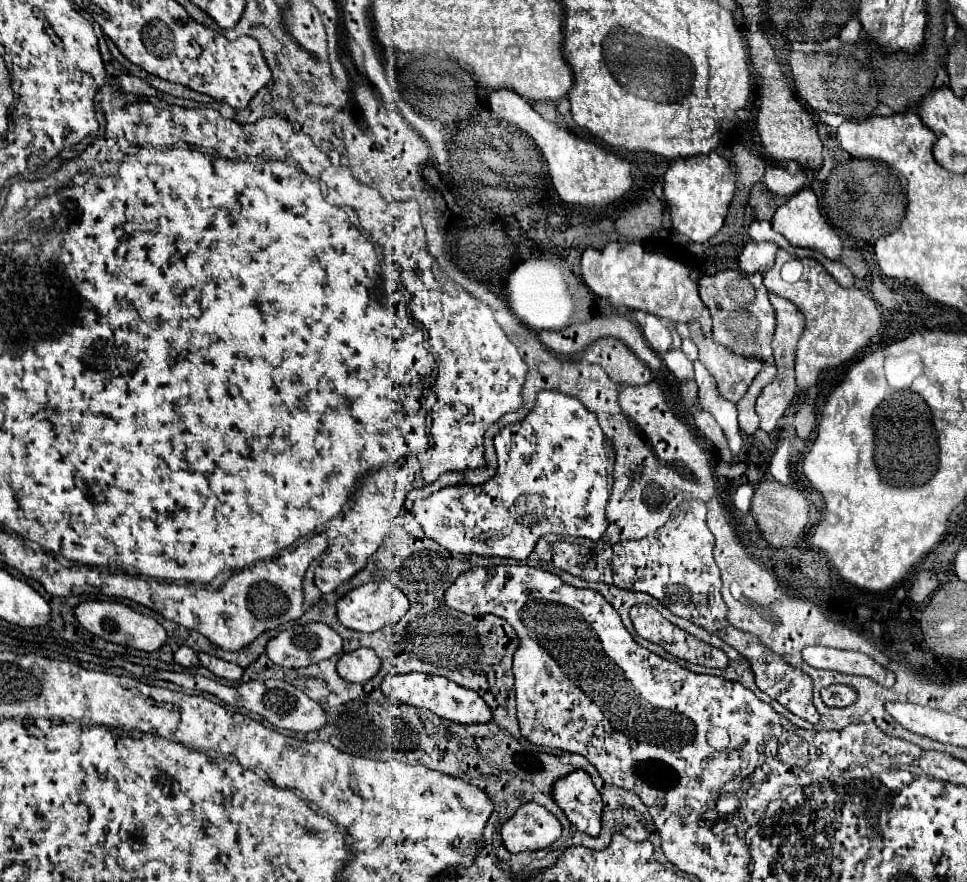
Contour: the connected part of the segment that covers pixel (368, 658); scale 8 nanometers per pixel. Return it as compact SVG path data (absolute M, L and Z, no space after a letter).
M356 649L352 653L344 653L338 661L338 675L348 683L366 683L380 669L380 659L372 649Z

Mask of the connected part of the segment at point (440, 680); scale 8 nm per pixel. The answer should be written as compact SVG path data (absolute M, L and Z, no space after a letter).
M404 673L404 675L388 675L382 683L382 689L388 697L394 697L406 705L422 707L432 713L436 713L442 719L460 723L460 725L476 725L476 723L488 723L492 721L492 711L484 703L484 699L466 687L460 687L444 677L432 677L426 673Z

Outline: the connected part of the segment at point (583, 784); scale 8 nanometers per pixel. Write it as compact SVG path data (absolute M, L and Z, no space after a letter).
M572 771L554 783L552 795L562 807L570 823L586 833L600 835L602 829L602 797L592 785L592 777L586 771Z

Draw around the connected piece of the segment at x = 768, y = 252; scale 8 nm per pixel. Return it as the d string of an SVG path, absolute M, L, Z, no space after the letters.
M750 241L740 253L740 269L744 273L766 273L774 265L778 245L776 243L756 243Z

